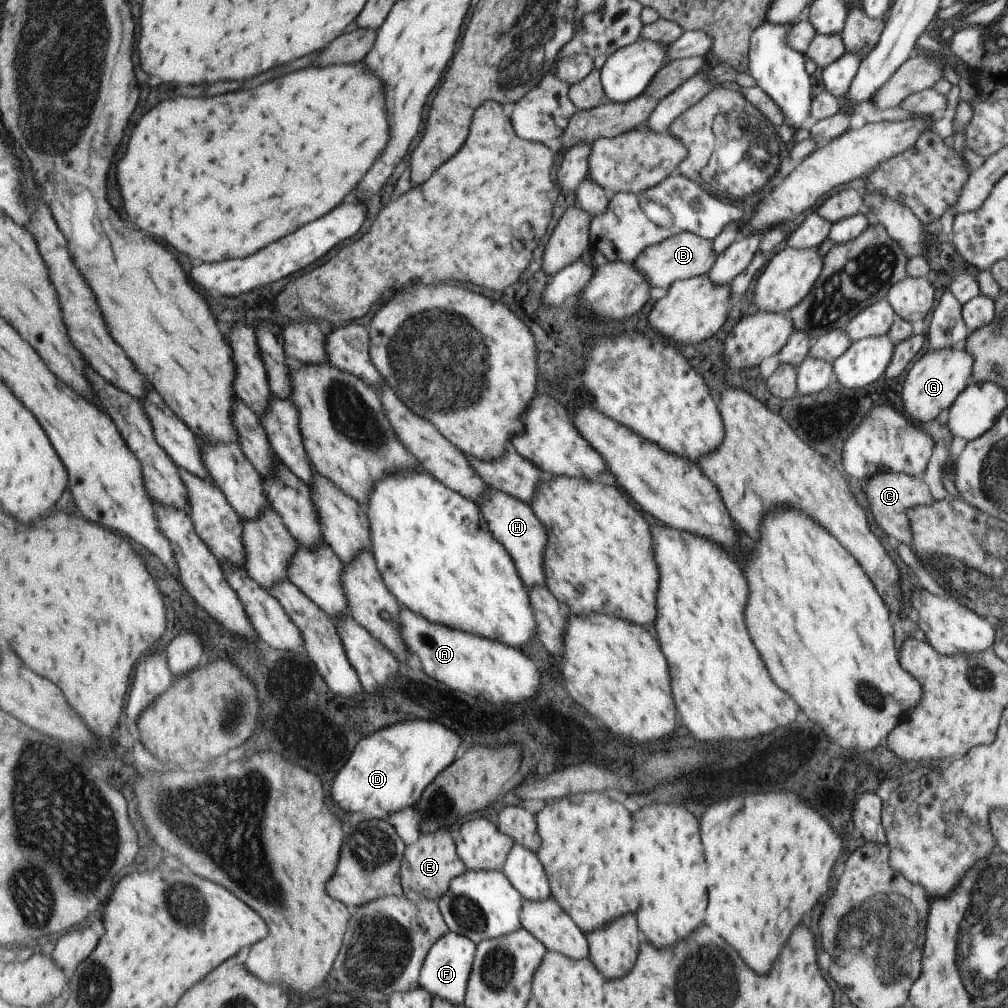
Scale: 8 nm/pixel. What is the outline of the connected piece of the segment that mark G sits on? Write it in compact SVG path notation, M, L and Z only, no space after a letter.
M947 347L941 350L928 350L909 368L903 380L902 408L918 424L933 420L941 410L951 406L953 400L956 400L963 392L963 388L969 384L971 362L974 362L974 358L965 349Z

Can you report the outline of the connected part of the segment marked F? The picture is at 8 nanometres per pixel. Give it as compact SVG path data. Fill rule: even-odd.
M449 932L436 942L425 959L421 971L420 986L428 990L433 996L449 999L449 1002L463 1004L466 1002L468 982L472 977L473 965L476 960L478 944L467 935Z

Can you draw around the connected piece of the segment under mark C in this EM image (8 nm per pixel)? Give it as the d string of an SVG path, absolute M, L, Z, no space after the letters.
M881 471L872 474L862 485L866 494L869 510L877 526L882 532L898 544L908 544L911 530L908 525L907 510L912 506L927 505L934 501L929 494L929 488L921 478L912 477L905 473Z

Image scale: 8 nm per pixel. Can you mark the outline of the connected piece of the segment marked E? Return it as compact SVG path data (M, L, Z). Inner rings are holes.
M447 829L434 833L423 833L419 842L406 847L404 861L402 862L402 885L404 894L413 902L424 899L439 900L449 892L453 880L468 871L466 862L459 856L456 840Z

